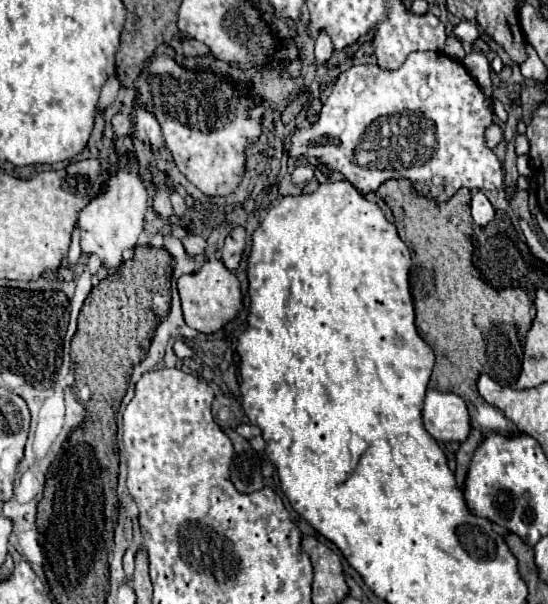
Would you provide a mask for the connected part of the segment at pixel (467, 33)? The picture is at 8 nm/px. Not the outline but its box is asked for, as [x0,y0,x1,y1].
[454,21,486,43]

